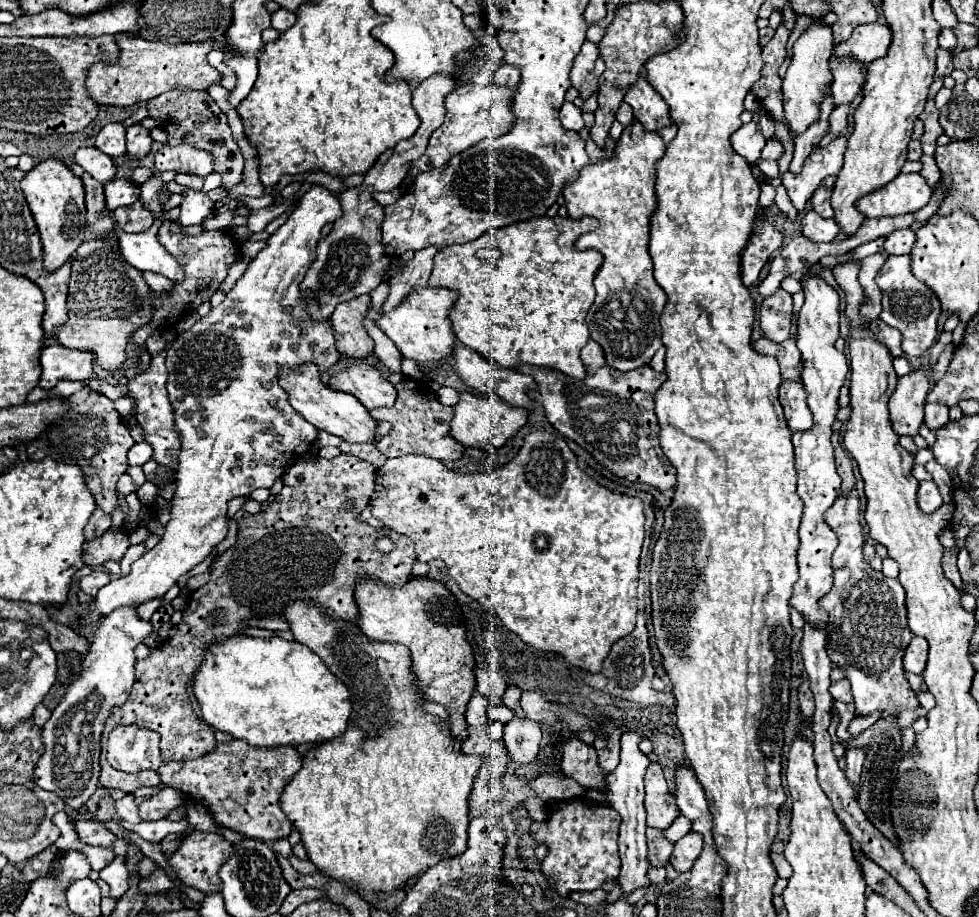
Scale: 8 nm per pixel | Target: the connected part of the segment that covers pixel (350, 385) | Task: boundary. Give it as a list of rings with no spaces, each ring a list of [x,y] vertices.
[[[370,364],[348,366],[340,372],[334,372],[328,380],[328,386],[356,396],[360,404],[370,410],[378,406],[392,406],[396,400],[396,388],[388,378],[384,378],[380,368]]]

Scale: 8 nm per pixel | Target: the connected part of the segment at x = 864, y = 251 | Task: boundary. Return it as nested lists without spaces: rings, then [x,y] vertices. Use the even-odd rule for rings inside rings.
[[[880,236],[880,238],[876,238],[876,240],[872,240],[872,242],[868,242],[868,244],[862,244],[862,246],[858,246],[854,254],[848,254],[848,258],[862,260],[862,258],[866,258],[866,256],[870,256],[870,254],[876,254],[876,252],[880,252],[880,250],[882,250],[882,246],[884,246],[884,236]]]

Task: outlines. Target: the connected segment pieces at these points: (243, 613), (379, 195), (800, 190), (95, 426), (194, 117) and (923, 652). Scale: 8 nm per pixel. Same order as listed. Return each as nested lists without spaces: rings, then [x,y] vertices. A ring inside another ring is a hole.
[[[340,454],[332,460],[316,458],[316,460],[300,460],[296,462],[284,476],[284,488],[276,496],[276,500],[262,508],[258,514],[244,514],[238,520],[238,540],[232,548],[226,552],[218,554],[216,560],[210,564],[210,580],[194,590],[188,598],[184,618],[176,628],[176,634],[168,640],[164,640],[158,648],[150,652],[148,658],[136,662],[136,680],[132,686],[132,692],[128,700],[122,706],[116,706],[110,714],[110,718],[104,724],[102,732],[102,754],[100,754],[100,782],[106,788],[120,788],[126,794],[132,794],[140,786],[158,786],[160,784],[160,774],[154,770],[142,770],[136,774],[128,772],[118,772],[106,762],[106,740],[112,728],[118,724],[136,724],[142,728],[156,730],[160,734],[160,750],[166,762],[170,760],[194,760],[202,758],[204,754],[212,752],[216,748],[216,738],[214,730],[202,720],[200,716],[200,706],[196,698],[190,694],[194,676],[206,658],[208,648],[214,644],[220,644],[228,638],[242,636],[248,626],[244,620],[256,618],[272,618],[284,614],[284,608],[290,606],[292,602],[312,602],[322,608],[322,612],[330,618],[336,620],[346,620],[346,622],[356,622],[358,616],[358,606],[354,600],[354,588],[356,584],[366,578],[374,576],[386,586],[402,588],[404,584],[410,582],[410,572],[416,562],[414,554],[414,544],[390,530],[390,528],[372,528],[366,522],[360,520],[360,512],[370,504],[372,492],[374,492],[374,480],[376,480],[376,468],[356,456],[350,454]],[[352,498],[356,502],[354,510],[342,510],[342,502]],[[376,536],[390,536],[392,542],[396,544],[394,552],[390,554],[380,554],[374,550],[374,540]]]
[[[398,188],[392,190],[392,192],[374,192],[374,194],[372,194],[372,198],[374,198],[376,202],[380,202],[382,206],[388,206],[390,202],[396,202],[400,196],[402,196],[402,192],[400,192]]]
[[[842,134],[834,138],[828,146],[816,148],[804,162],[804,168],[798,176],[790,172],[782,176],[782,184],[786,186],[790,200],[798,210],[806,206],[806,202],[810,200],[814,190],[826,176],[836,176],[840,172],[842,152],[846,150],[846,146],[848,146],[848,136]]]
[[[86,386],[80,392],[72,394],[68,400],[70,400],[68,414],[52,422],[44,430],[44,434],[40,434],[34,442],[28,444],[28,456],[36,462],[48,456],[58,462],[82,464],[80,468],[82,468],[86,486],[96,500],[96,506],[110,516],[118,506],[116,482],[128,470],[126,452],[134,446],[134,438],[130,436],[128,426],[124,424],[122,416],[114,408],[114,402],[104,394],[94,392]]]
[[[172,90],[166,94],[160,94],[144,104],[148,110],[148,116],[160,122],[160,128],[166,132],[168,140],[166,146],[176,144],[188,144],[198,150],[206,150],[214,158],[214,172],[222,176],[222,188],[228,190],[236,186],[242,180],[244,170],[244,156],[232,138],[232,130],[228,126],[226,114],[218,108],[218,104],[210,98],[206,90]]]
[[[914,636],[904,654],[904,670],[912,674],[922,674],[926,668],[926,656],[928,656],[928,642],[920,636]]]

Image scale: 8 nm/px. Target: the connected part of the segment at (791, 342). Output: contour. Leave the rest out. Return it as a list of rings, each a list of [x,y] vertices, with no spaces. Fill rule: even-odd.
[[[762,336],[760,340],[754,342],[754,350],[760,354],[772,354],[778,358],[780,370],[782,370],[782,378],[790,378],[790,380],[800,380],[800,372],[802,372],[802,354],[796,346],[798,336],[790,336],[784,342],[772,342],[768,340],[768,336]]]

